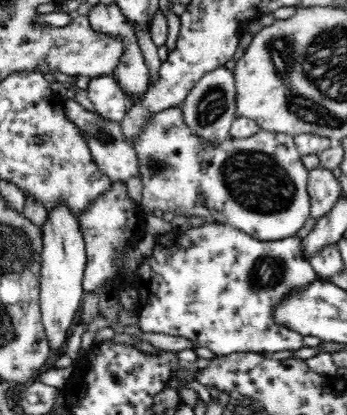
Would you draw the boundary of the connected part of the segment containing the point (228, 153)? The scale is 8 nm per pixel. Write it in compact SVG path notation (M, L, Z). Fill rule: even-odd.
M177 105L150 116L134 141L133 149L138 156L139 177L143 183L139 206L146 218L153 217L154 211L202 217L206 224L226 224L260 241L296 236L311 217L311 200L307 192L309 170L302 164L302 155L296 148L294 137L261 130L244 139L229 137L215 147L210 141L194 135L182 115L182 109Z

